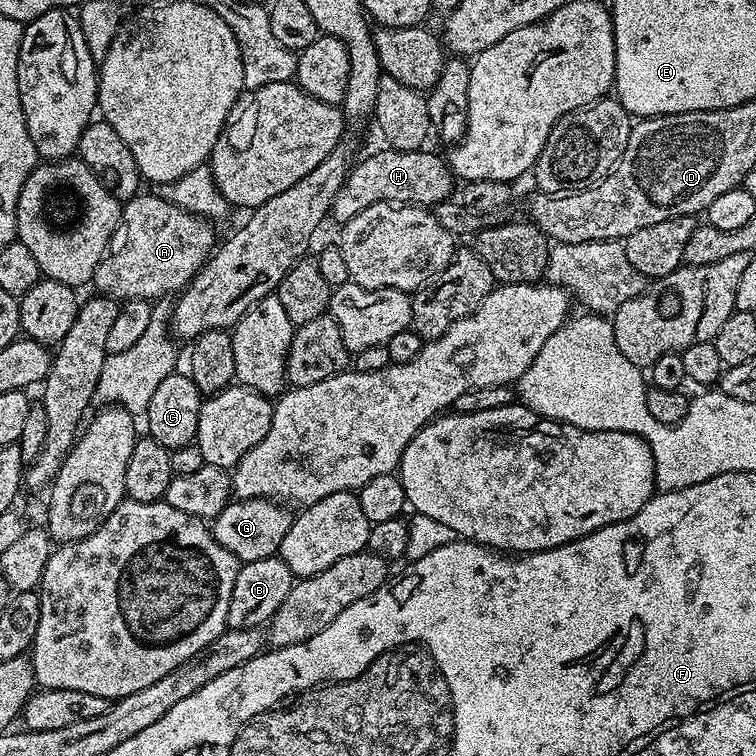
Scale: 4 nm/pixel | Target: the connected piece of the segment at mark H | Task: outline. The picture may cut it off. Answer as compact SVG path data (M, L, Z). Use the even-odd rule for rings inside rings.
M385 147L385 152L372 152L365 160L357 159L352 164L348 177L333 200L331 219L343 226L354 214L362 214L366 206L375 204L415 204L435 206L445 203L452 192L454 177L451 167L443 155L435 156L427 150L403 152Z

